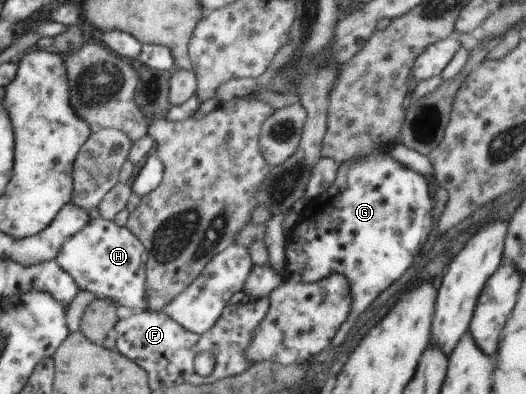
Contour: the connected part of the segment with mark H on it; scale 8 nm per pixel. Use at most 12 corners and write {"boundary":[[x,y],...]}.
{"boundary":[[98,216],[56,260],[79,290],[143,310],[147,258]]}

